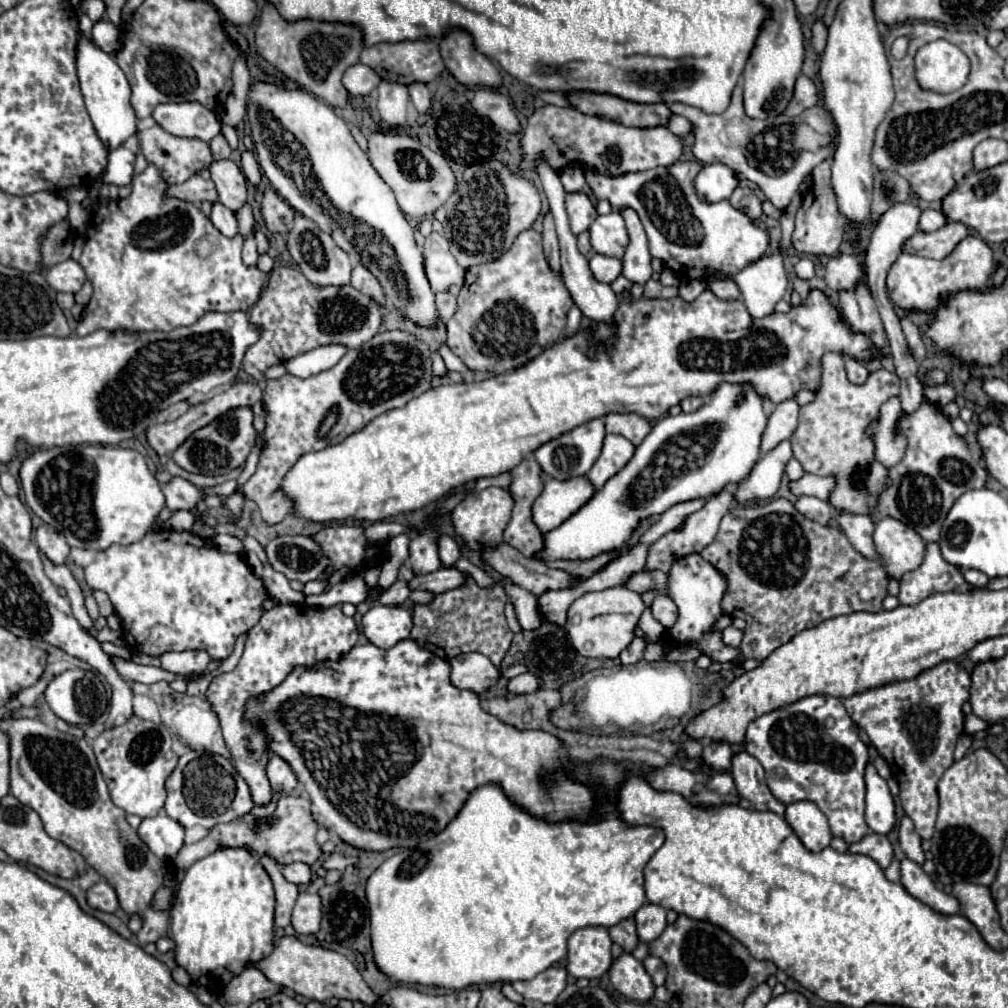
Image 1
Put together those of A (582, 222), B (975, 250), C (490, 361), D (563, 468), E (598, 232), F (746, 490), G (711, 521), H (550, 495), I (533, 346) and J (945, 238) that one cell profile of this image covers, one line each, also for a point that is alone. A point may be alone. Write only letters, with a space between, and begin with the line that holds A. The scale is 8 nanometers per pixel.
A
B
C I
D
E
F
G
H
J

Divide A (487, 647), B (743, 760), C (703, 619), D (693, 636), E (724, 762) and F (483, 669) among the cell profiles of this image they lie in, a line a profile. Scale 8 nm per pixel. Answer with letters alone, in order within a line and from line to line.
A
B
C D
E
F

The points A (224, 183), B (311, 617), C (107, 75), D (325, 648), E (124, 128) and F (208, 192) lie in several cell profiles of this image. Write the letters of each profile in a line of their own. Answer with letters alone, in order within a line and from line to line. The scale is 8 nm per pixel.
A
B D
C E
F

